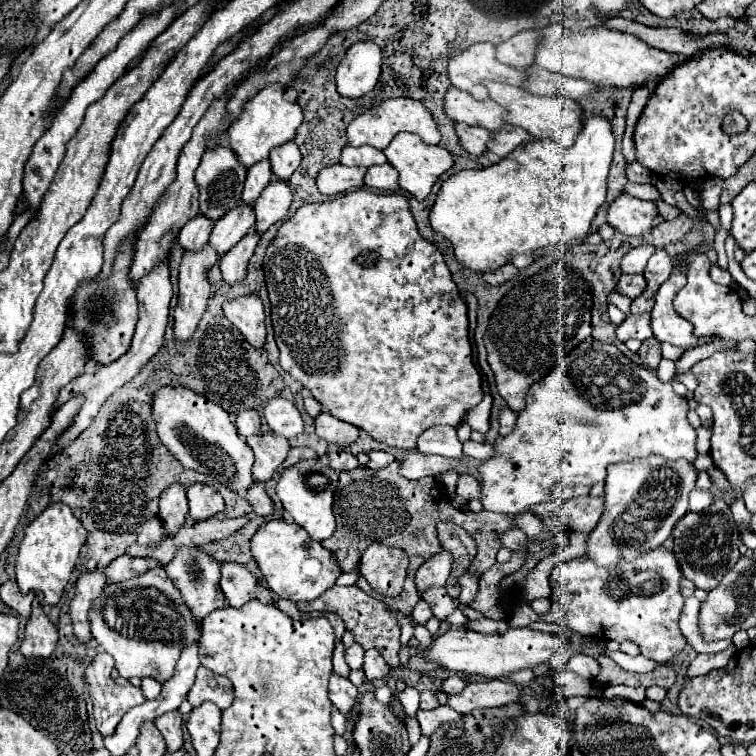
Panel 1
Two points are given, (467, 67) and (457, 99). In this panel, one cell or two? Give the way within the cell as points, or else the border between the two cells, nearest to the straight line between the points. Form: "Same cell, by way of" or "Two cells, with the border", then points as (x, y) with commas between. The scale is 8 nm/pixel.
Two cells, with the border (452, 85), (455, 88), (458, 88), (459, 90), (464, 90), (465, 92), (468, 92), (473, 98), (476, 98), (477, 100), (484, 100), (488, 97)

